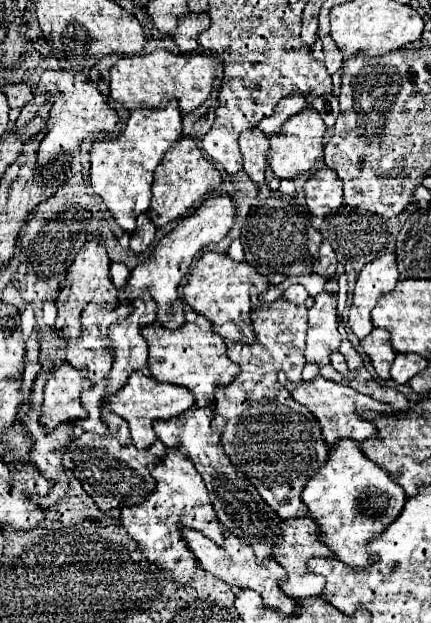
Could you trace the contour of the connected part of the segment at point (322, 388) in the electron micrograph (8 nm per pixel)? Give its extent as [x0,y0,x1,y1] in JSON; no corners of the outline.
[279,372,390,446]

